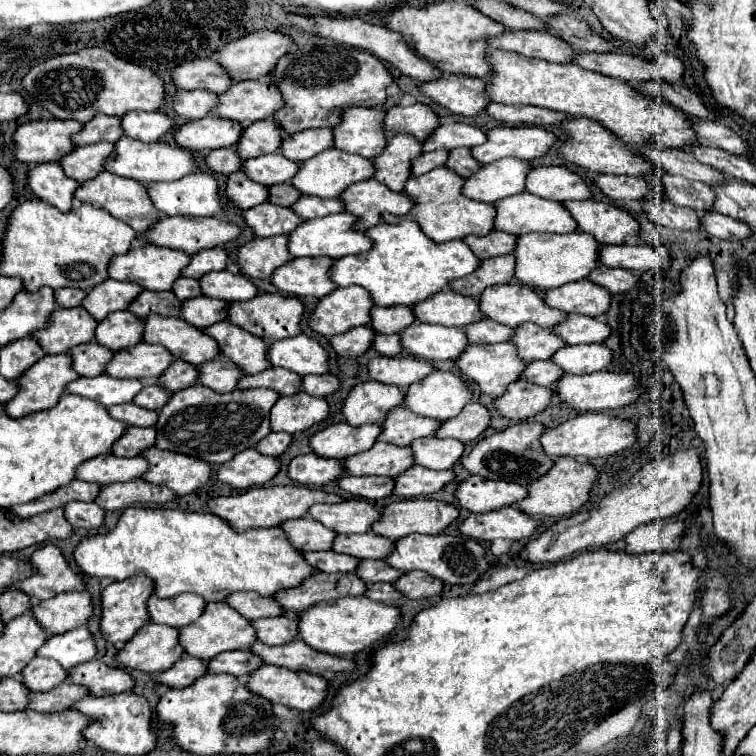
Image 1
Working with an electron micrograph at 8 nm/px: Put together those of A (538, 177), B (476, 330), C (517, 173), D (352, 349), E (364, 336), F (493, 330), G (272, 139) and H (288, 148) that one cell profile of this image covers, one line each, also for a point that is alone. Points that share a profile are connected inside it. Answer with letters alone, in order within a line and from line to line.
A
B F
C
D E
G
H

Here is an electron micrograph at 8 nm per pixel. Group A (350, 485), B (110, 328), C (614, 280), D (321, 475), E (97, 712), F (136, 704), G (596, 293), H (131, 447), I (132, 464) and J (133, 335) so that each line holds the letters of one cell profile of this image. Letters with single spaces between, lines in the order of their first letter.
A
B J
C
D
E F
G
H
I

